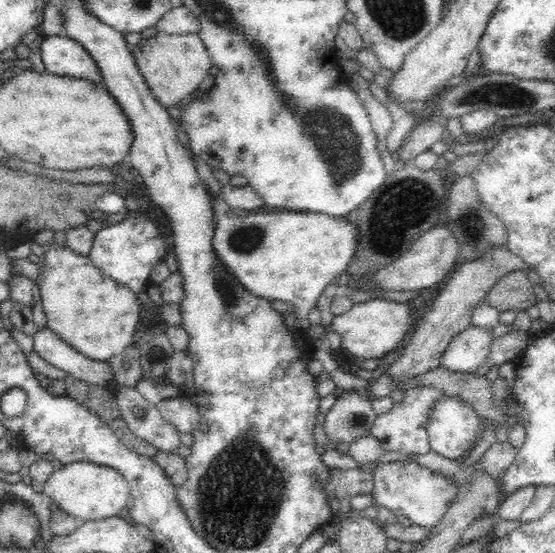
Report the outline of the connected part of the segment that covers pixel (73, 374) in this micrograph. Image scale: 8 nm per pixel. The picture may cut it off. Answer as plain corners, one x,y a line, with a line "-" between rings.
47,327
37,329
32,337
34,350
47,363
67,372
71,380
81,380
89,385
111,386
115,393
121,387
116,383
108,361
95,361
85,357

